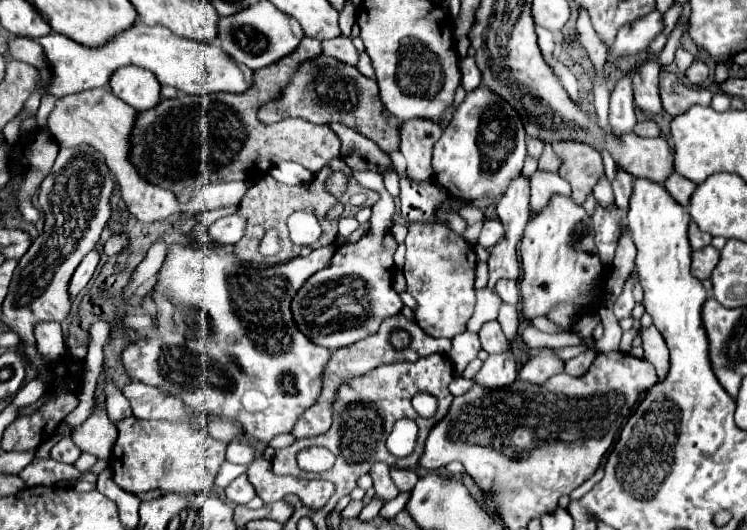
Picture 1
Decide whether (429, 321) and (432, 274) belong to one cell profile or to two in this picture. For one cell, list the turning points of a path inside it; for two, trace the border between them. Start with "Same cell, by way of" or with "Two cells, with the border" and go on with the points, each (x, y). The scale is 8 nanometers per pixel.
Same cell, by way of (438, 297)

